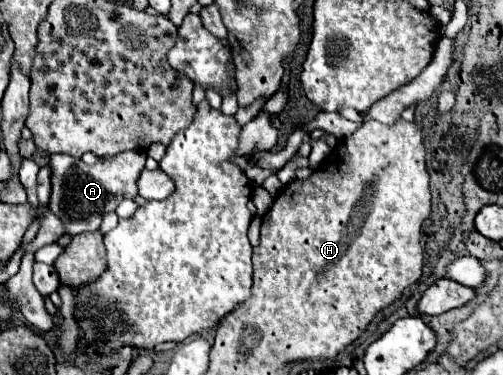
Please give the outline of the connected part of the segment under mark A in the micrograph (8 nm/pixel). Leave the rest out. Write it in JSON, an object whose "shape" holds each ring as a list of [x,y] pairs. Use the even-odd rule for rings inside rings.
{"shape":[[[144,150],[134,152],[122,152],[112,158],[100,158],[96,166],[84,164],[80,158],[68,156],[68,154],[52,154],[50,156],[50,170],[52,170],[52,194],[48,208],[62,220],[66,234],[82,234],[82,232],[94,232],[100,228],[102,216],[106,212],[116,210],[118,202],[122,198],[134,198],[138,188],[136,180],[142,172],[146,162]]]}

